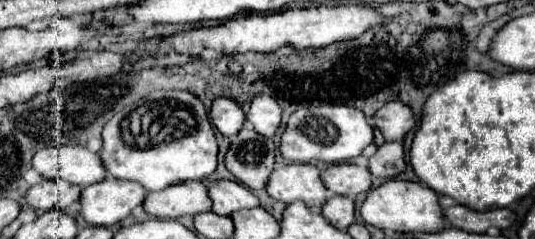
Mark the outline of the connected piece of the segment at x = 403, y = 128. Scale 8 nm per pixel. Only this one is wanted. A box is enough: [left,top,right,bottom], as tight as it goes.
[374,102,416,142]

